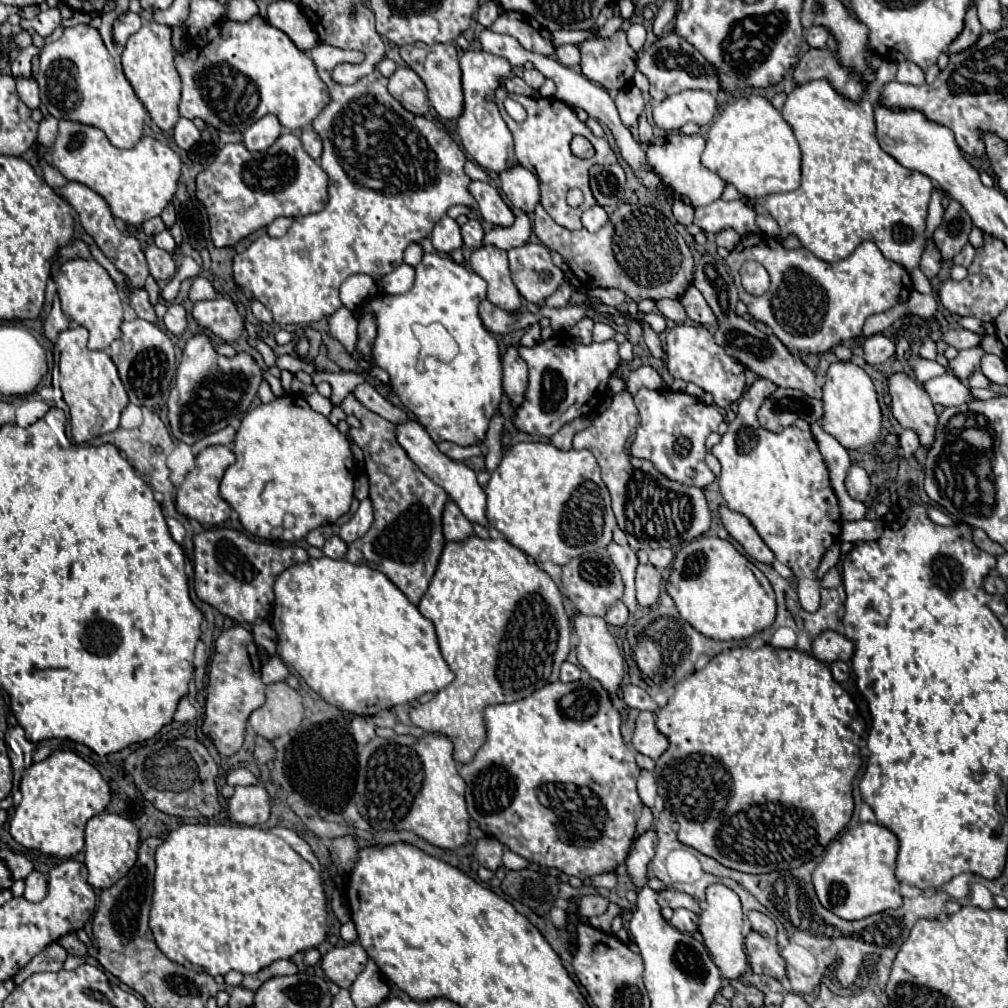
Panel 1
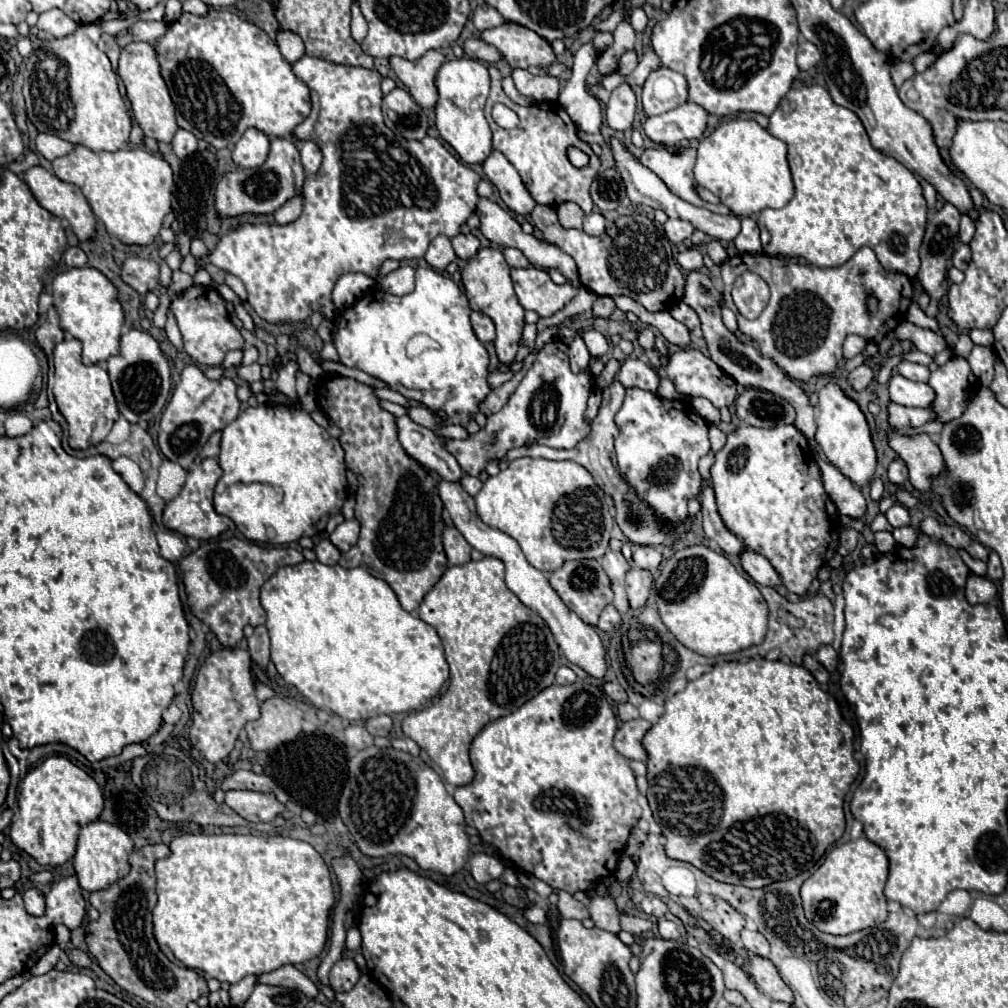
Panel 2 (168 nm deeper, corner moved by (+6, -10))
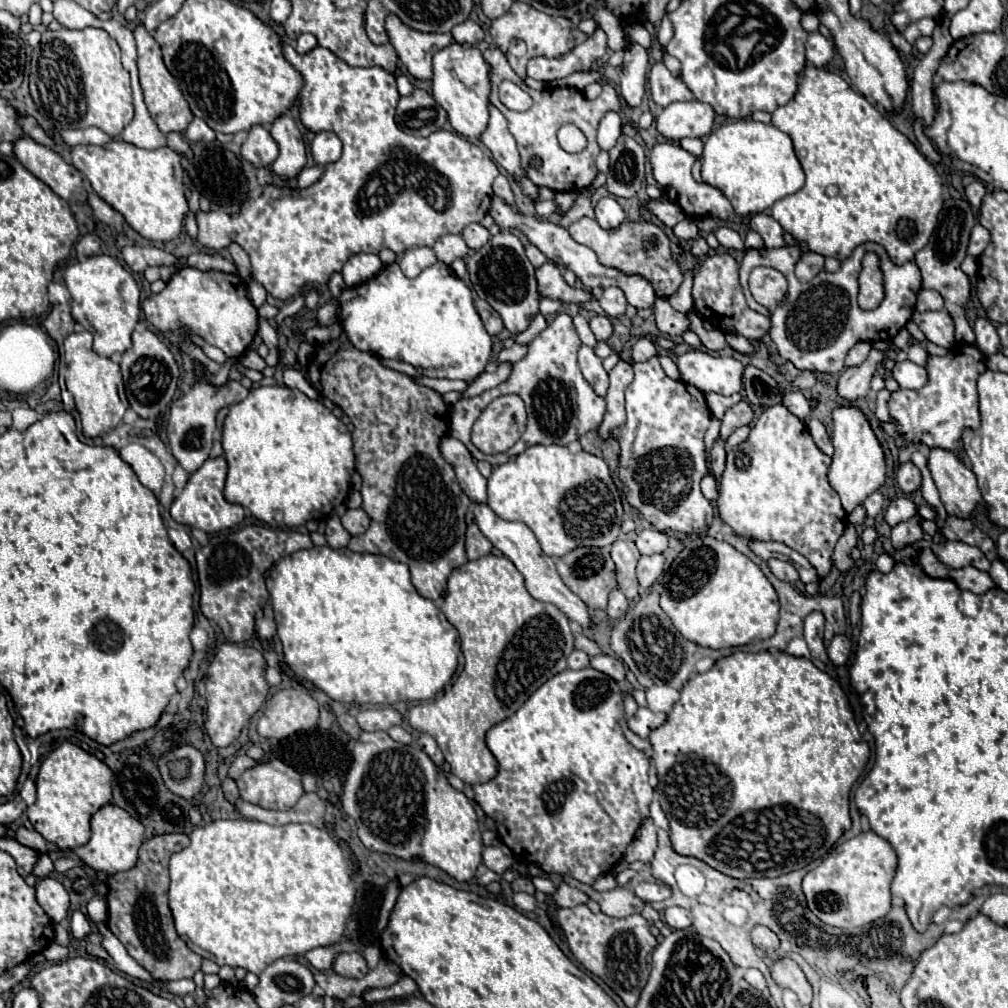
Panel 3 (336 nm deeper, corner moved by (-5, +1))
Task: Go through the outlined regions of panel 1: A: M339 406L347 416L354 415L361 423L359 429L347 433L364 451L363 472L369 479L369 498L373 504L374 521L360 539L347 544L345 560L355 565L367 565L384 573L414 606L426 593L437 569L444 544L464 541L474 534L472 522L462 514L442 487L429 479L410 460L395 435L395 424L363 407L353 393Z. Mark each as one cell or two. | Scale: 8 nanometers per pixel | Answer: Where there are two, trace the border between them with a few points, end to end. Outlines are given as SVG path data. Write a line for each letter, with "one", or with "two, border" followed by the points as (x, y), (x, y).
A: two, border (449, 498), (444, 503), (441, 513), (441, 530), (447, 541)

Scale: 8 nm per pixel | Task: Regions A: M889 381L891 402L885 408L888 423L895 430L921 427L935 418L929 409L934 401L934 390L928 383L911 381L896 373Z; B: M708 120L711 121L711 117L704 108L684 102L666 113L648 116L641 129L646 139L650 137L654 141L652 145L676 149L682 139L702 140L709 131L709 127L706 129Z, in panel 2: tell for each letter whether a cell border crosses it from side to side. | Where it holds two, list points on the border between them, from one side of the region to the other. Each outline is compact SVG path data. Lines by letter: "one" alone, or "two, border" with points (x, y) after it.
A: two, border (891, 402), (906, 406), (928, 408)
B: one

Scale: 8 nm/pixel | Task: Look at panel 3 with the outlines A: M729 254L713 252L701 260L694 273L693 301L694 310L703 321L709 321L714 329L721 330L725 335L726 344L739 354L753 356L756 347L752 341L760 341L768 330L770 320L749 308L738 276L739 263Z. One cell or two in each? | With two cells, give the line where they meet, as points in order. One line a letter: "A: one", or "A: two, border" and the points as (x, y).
A: two, border (724, 333), (726, 331), (734, 331), (751, 341)

